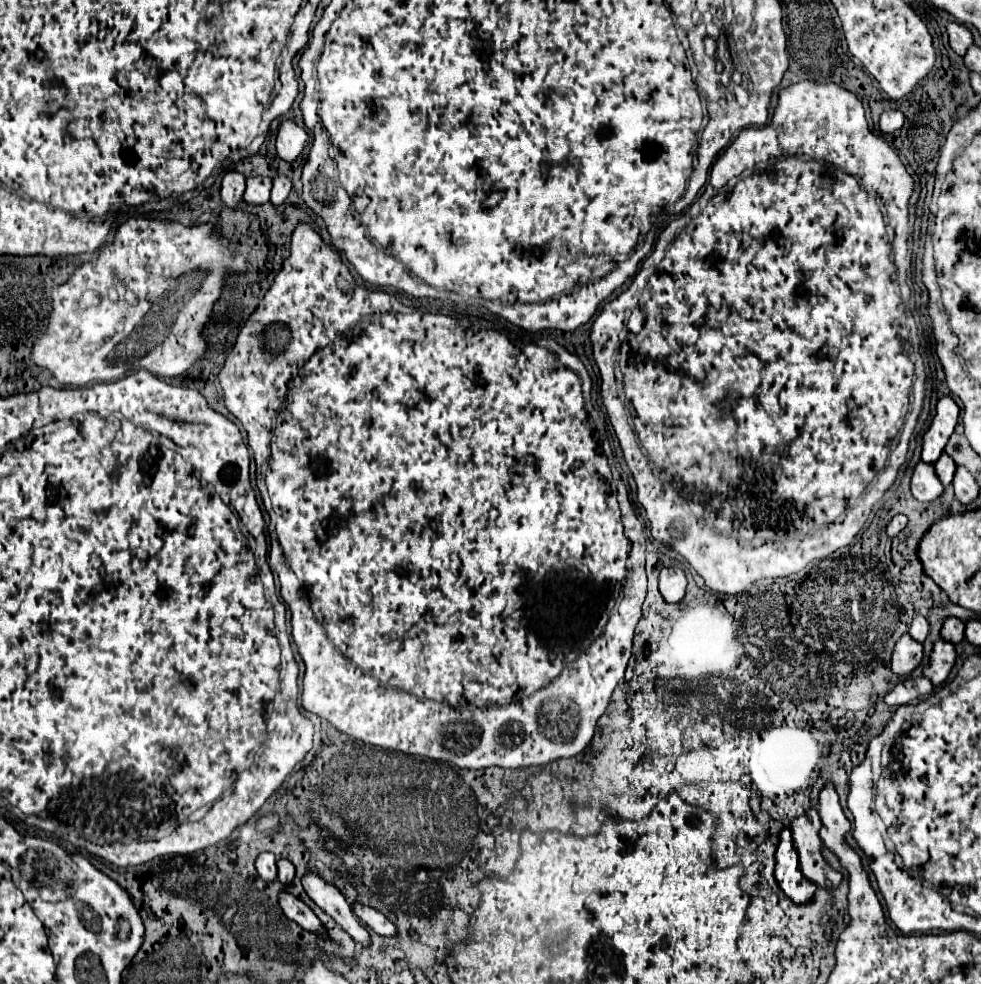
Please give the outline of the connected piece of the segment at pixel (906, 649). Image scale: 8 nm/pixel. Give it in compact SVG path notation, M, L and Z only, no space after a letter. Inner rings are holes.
M904 634L896 642L896 650L892 654L892 672L896 676L912 676L912 672L922 664L924 648L920 642L912 640L910 634Z

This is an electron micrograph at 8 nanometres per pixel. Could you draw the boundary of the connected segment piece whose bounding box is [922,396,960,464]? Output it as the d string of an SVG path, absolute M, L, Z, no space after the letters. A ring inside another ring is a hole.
M942 396L936 404L936 416L932 420L932 426L924 434L924 444L922 444L922 462L934 464L938 456L942 456L956 424L960 418L960 408L950 396Z

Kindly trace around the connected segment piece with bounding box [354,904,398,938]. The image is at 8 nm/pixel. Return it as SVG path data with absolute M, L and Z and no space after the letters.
M354 904L354 914L376 934L380 936L388 936L388 938L394 938L398 932L396 932L396 926L378 910L370 908L370 906L362 906L362 904Z

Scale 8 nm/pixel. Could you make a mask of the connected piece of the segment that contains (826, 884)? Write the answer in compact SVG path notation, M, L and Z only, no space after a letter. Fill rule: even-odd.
M806 810L800 818L792 822L792 840L800 856L802 874L816 882L820 888L838 888L842 882L842 874L830 868L826 858L822 856L822 840L818 836L822 822L818 820L816 810Z

